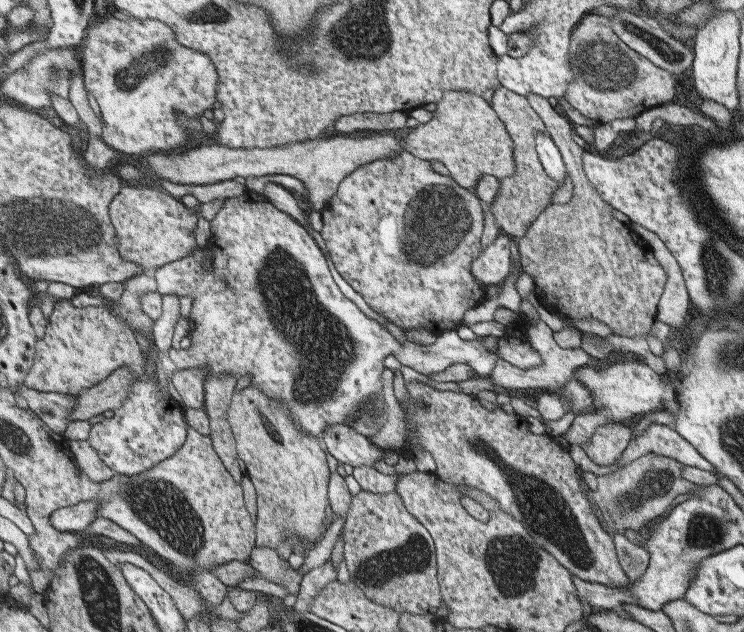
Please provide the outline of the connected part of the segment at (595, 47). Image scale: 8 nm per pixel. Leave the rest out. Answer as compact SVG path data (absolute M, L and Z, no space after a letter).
M588 13L571 32L570 48L568 48L570 67L573 68L575 80L569 82L564 98L579 110L586 118L592 118L599 123L620 118L638 119L640 112L646 113L652 107L666 104L674 98L674 76L664 72L644 58L636 49L625 44L612 29L610 17Z

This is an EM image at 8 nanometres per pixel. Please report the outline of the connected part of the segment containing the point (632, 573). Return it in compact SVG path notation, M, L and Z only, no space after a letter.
M615 533L616 548L620 548L620 564L628 568L628 577L631 582L639 581L646 573L650 555L649 552L631 540L631 536Z

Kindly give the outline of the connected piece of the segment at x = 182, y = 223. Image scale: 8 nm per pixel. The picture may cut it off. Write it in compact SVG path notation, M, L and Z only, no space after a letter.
M124 187L112 203L112 218L120 235L123 255L151 273L192 255L192 250L198 248L198 240L194 236L198 216L192 211L193 208L162 188Z

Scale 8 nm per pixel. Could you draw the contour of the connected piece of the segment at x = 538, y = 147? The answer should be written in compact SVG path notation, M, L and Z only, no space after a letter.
M547 132L535 134L534 148L542 163L544 172L562 185L568 180L566 165L555 142Z

